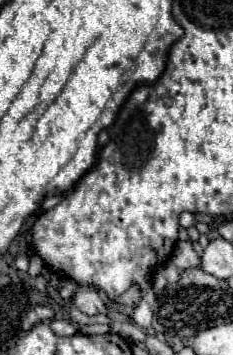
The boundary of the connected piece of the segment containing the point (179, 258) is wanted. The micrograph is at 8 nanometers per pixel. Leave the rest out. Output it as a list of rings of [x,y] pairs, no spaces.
[[[179,241],[173,249],[173,255],[171,255],[171,261],[177,265],[177,269],[185,271],[189,267],[199,267],[201,259],[199,255],[193,251],[193,245],[191,241]]]

